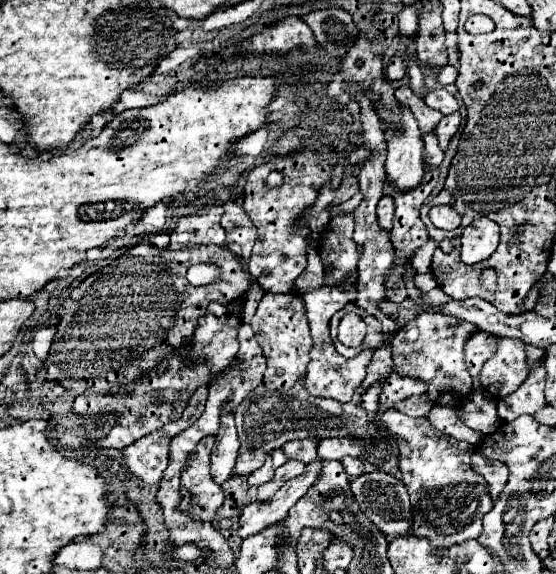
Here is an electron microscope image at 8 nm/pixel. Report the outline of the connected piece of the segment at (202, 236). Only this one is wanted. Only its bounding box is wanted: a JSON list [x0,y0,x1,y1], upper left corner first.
[171,203,225,249]

